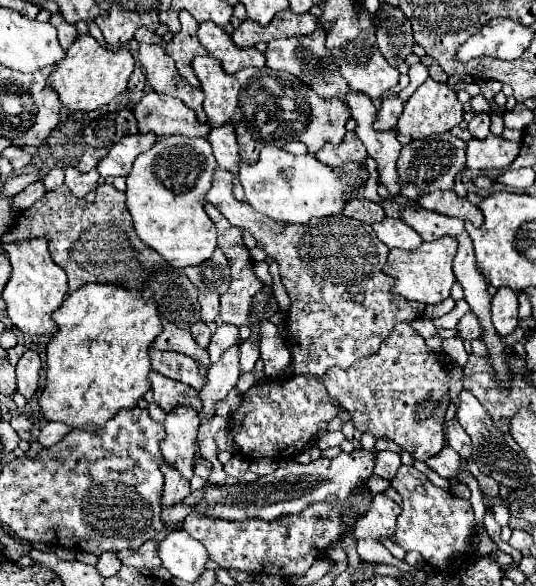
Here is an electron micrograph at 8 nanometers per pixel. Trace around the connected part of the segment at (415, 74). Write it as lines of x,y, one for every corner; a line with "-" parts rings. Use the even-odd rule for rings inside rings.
419,62
419,64
413,64
413,66
409,68
409,78
411,78
409,86
403,88
401,94
399,94
403,100
407,100
407,98
417,90
417,86
421,86
421,82
425,82
425,80
429,78
429,70
427,70
421,62

